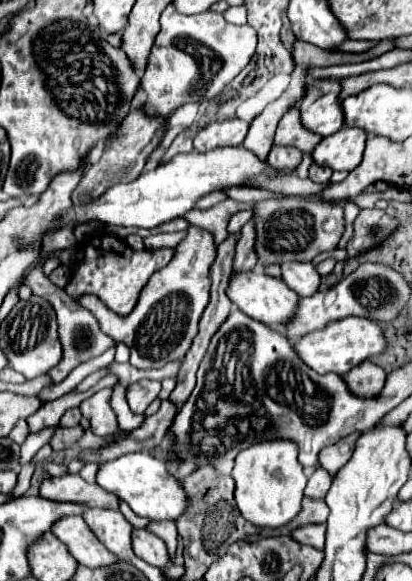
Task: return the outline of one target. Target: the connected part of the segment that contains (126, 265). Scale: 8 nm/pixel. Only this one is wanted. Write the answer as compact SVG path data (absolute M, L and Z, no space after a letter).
M111 234L93 236L83 242L83 258L75 264L75 272L63 290L69 292L73 300L79 300L83 294L93 294L115 314L131 314L149 276L167 266L173 254L175 248L131 250L123 240Z

